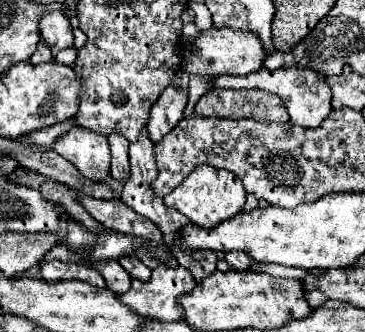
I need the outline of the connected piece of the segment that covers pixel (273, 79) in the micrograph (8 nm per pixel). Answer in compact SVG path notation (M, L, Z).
M291 67L291 69L279 69L279 71L269 71L261 69L257 73L245 75L245 77L217 77L215 87L225 87L225 89L265 89L269 93L279 95L285 101L285 107L289 111L291 123L297 123L301 127L317 129L325 117L331 113L331 89L321 81L321 75L311 71L311 69L301 69L301 67Z

